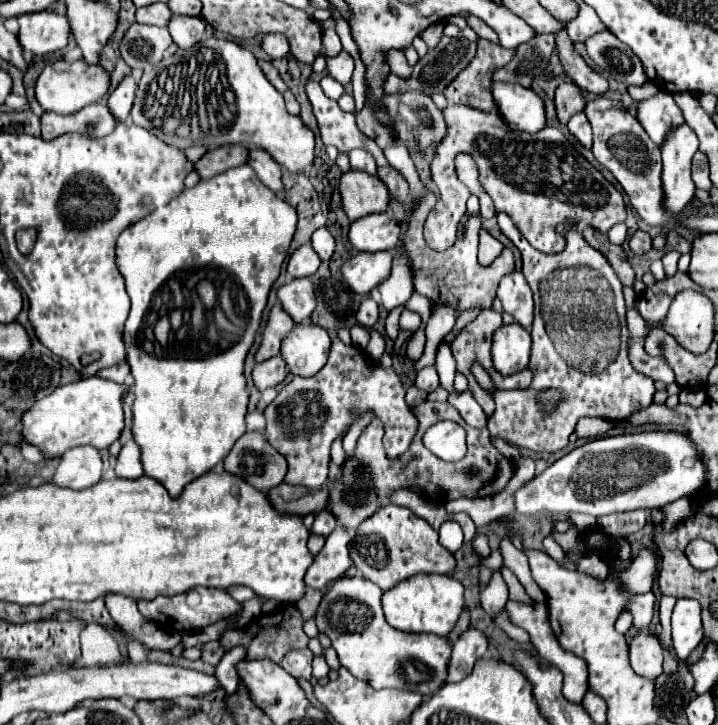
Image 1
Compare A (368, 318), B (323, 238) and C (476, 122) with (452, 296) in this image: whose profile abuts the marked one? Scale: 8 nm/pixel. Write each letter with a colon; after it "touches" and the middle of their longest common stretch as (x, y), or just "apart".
A: apart
B: apart
C: touches (423, 235)

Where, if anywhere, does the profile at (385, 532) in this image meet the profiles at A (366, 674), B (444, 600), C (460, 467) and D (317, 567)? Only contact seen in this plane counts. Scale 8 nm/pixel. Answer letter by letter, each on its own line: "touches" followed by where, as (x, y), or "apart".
A: touches (371, 581)
B: touches (416, 574)
C: touches (369, 515)
D: touches (348, 550)

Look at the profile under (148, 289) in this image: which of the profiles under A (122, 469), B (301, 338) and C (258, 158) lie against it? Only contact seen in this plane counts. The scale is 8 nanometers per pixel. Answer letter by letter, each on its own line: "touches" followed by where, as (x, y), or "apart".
A: touches (140, 455)
B: apart
C: touches (263, 182)

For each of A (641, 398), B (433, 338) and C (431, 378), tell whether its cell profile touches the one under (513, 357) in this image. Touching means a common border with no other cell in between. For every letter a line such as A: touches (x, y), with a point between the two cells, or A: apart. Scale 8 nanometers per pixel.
A: touches (530, 347)
B: apart
C: apart

